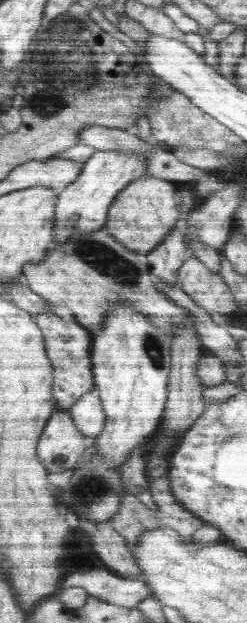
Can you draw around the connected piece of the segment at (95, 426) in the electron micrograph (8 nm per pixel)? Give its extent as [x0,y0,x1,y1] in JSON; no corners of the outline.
[69,387,106,438]

